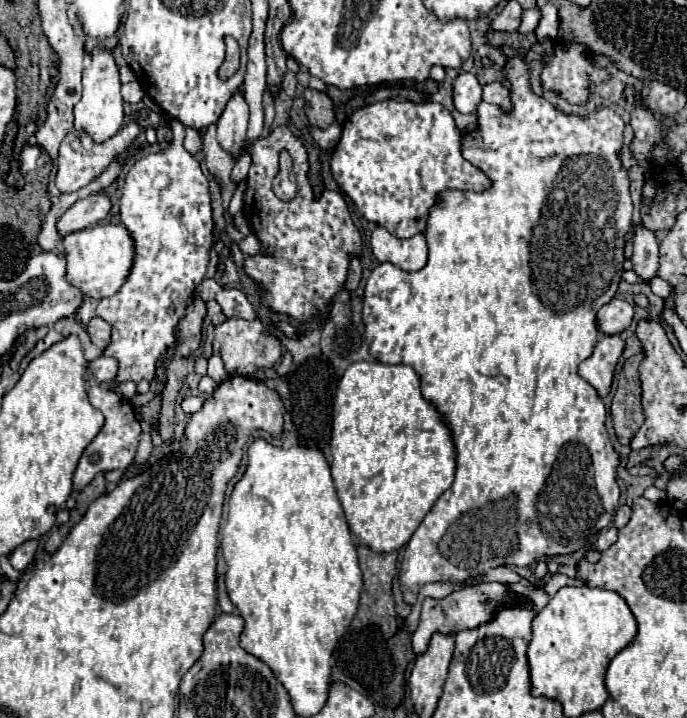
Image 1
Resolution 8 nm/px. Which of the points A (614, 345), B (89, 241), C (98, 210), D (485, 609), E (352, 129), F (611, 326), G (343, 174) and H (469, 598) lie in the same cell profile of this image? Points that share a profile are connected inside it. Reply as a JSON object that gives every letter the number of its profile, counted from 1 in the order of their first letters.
{"A":1,"B":2,"C":3,"D":4,"E":5,"F":6,"G":5,"H":4}

